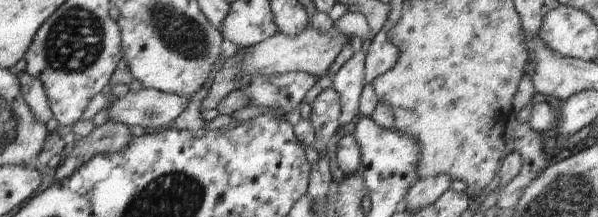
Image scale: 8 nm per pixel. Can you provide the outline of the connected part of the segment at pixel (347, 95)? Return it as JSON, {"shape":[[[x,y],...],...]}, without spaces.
{"shape":[[[362,51],[354,52],[354,55],[340,68],[334,77],[332,88],[338,93],[341,104],[341,115],[339,117],[339,126],[346,126],[352,119],[359,115],[359,100],[365,87],[364,73],[365,55]]]}

